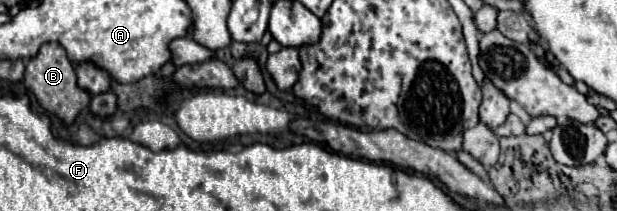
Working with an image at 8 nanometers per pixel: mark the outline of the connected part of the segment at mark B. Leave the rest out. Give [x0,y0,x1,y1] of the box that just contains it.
[24,43,90,127]

